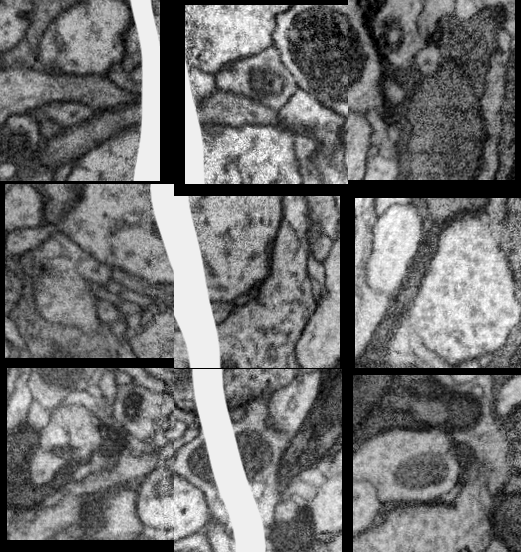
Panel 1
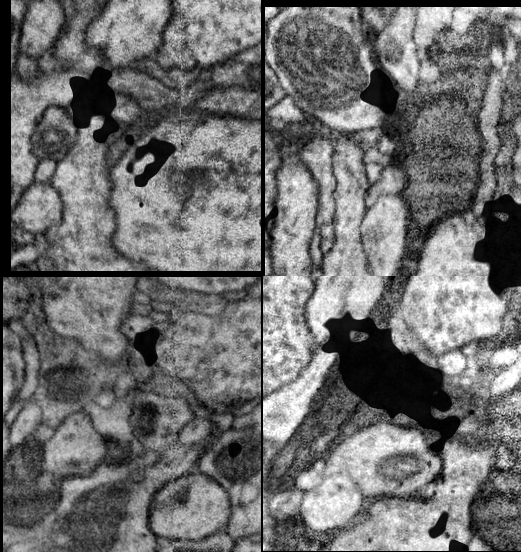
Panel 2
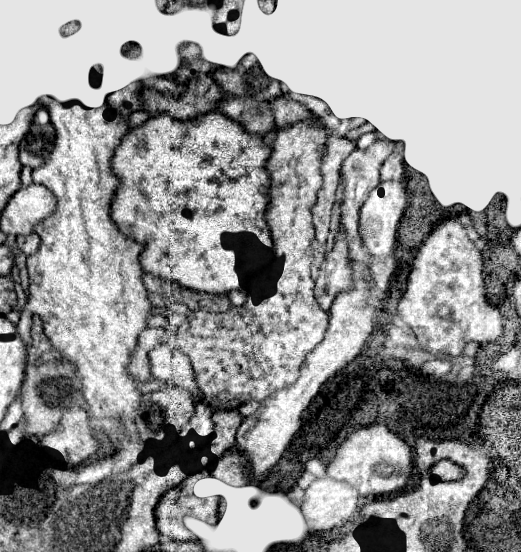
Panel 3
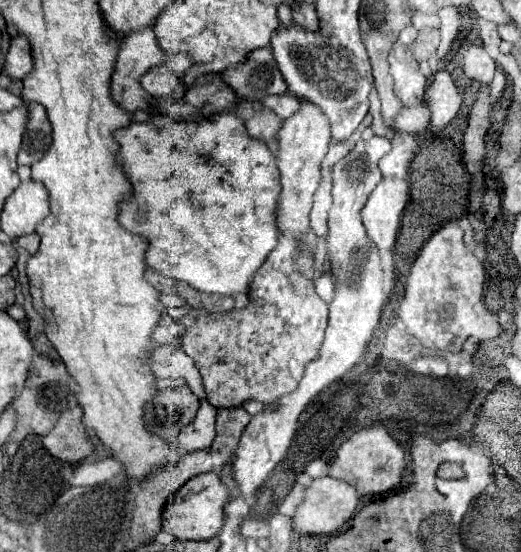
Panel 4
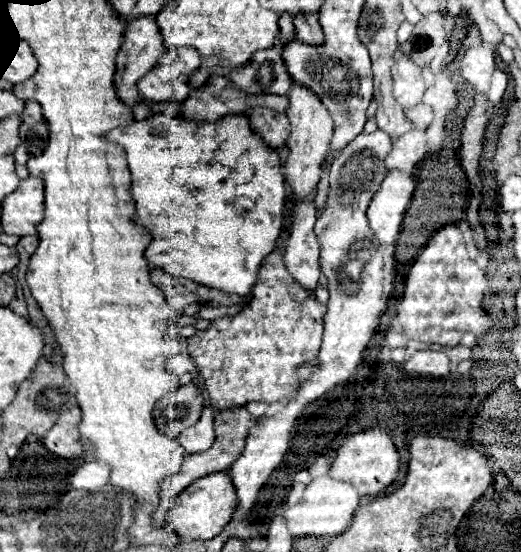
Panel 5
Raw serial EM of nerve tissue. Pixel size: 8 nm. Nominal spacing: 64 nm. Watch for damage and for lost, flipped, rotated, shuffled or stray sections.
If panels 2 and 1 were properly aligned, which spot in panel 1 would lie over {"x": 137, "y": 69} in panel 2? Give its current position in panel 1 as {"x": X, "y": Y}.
{"x": 100, "y": 73}

